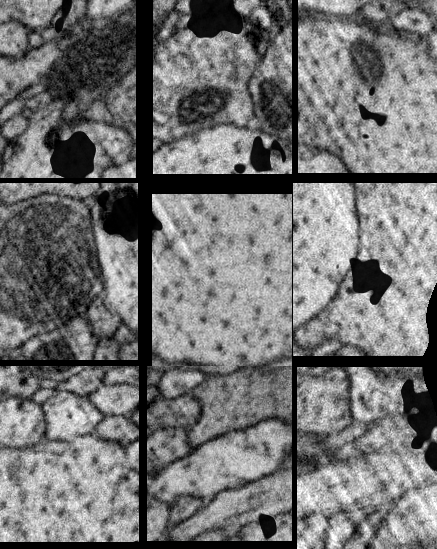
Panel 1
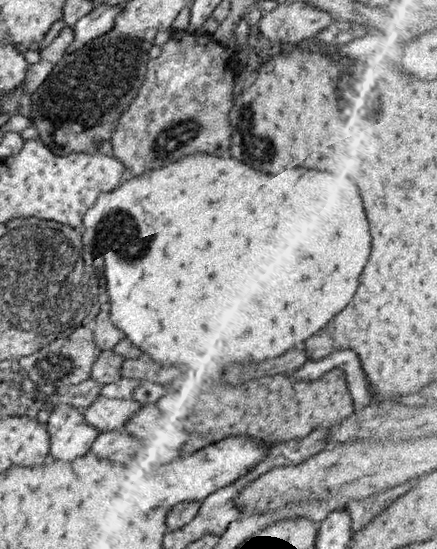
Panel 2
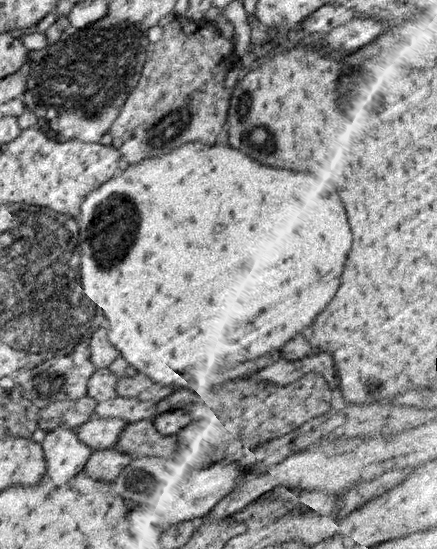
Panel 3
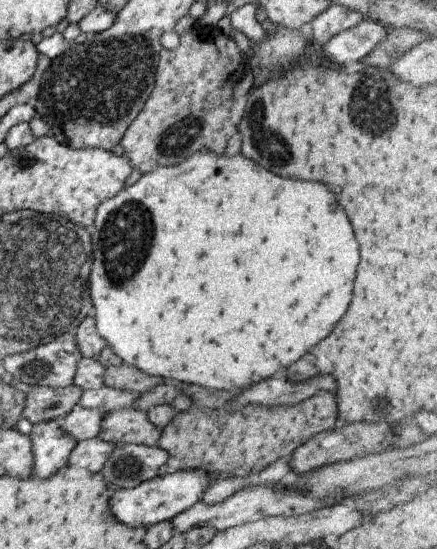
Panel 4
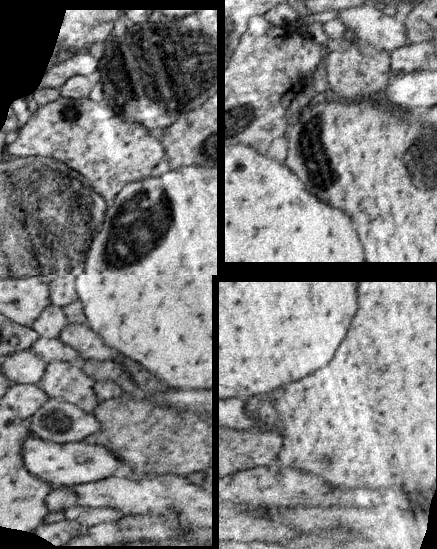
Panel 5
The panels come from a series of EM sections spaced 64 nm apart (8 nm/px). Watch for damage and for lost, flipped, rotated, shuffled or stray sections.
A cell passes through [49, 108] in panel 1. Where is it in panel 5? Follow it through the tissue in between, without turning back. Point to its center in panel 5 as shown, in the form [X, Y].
[87, 136]

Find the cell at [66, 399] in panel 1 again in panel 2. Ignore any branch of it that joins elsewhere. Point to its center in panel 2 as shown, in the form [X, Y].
[70, 437]

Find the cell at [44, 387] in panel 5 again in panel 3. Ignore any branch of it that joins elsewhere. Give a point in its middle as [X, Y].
[140, 440]

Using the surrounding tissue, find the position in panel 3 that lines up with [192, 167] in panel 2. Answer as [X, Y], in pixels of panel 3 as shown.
[190, 151]

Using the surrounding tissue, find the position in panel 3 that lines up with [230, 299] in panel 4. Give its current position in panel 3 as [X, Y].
[218, 295]

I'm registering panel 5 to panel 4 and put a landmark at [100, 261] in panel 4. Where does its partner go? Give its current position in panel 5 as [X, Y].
[109, 231]

